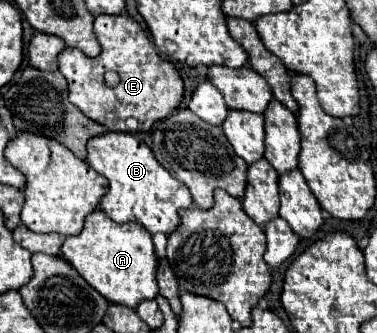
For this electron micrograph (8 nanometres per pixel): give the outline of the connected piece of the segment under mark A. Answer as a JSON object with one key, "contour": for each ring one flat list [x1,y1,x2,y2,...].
{"contour":[[95,211,85,219,85,227,79,235,63,241,61,253,109,303,135,309,141,301,155,299,159,293,155,281,159,259,155,255,153,237,139,223,115,223,103,211]]}

